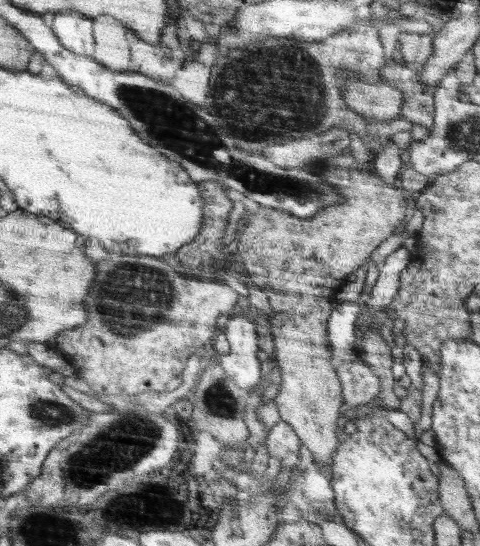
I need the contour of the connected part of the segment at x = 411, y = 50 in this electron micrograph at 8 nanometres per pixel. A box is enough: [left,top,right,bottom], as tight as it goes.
[398,33,434,70]

